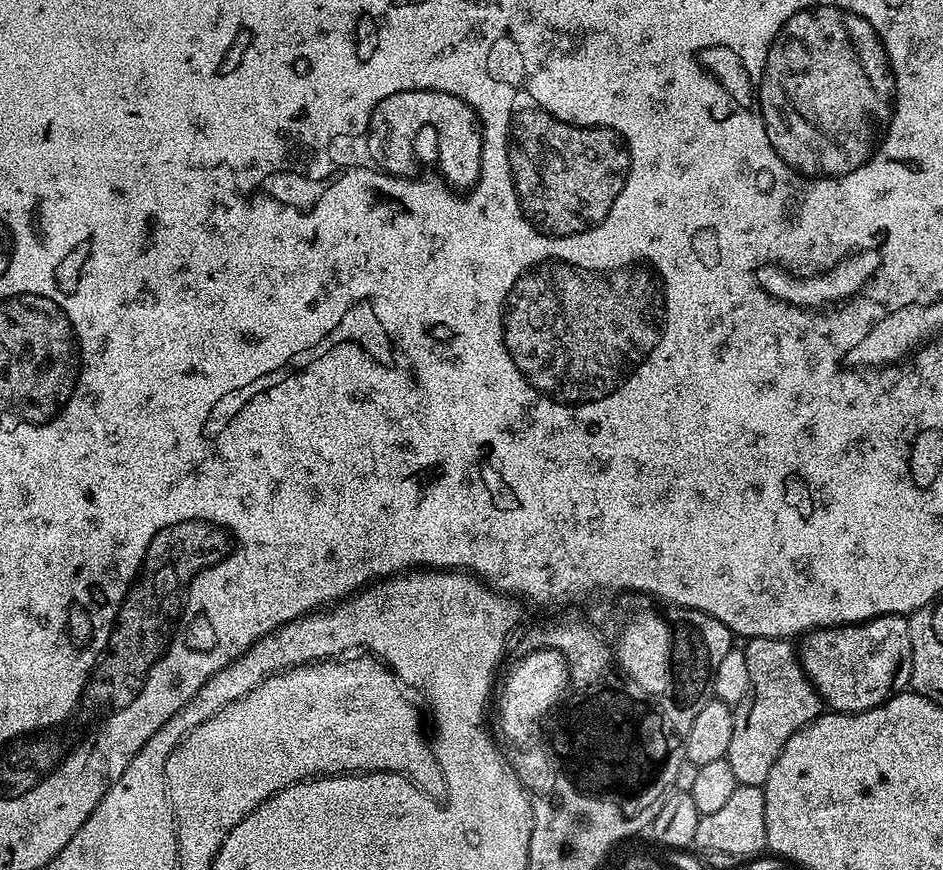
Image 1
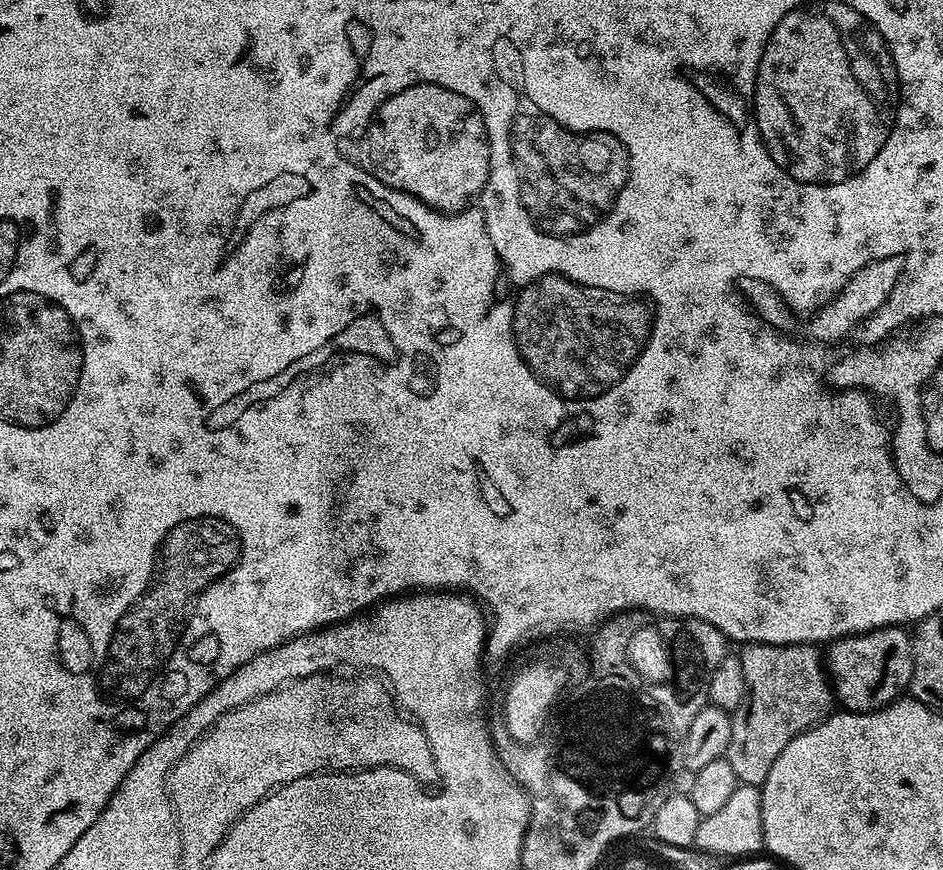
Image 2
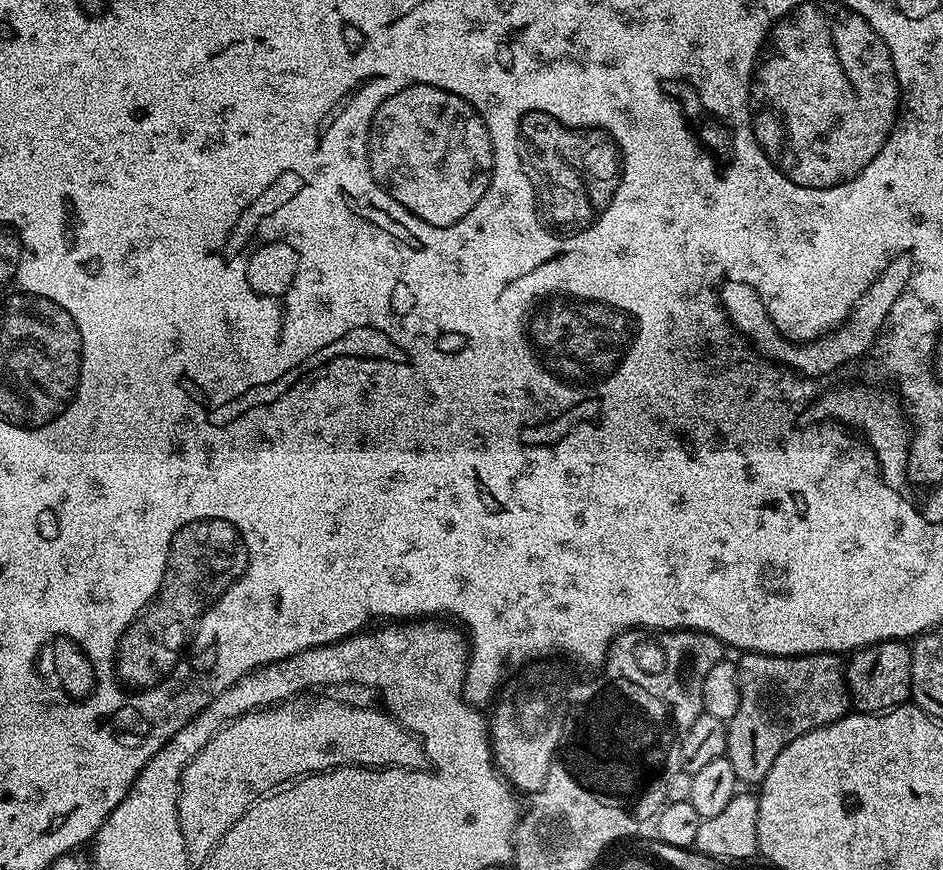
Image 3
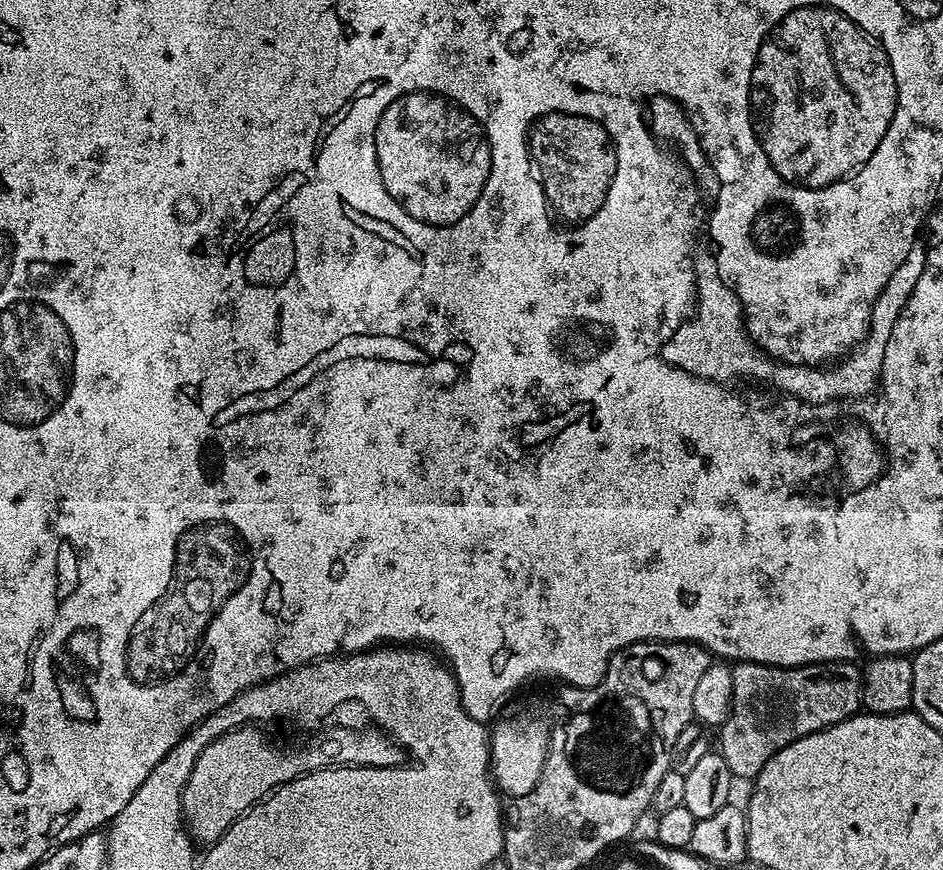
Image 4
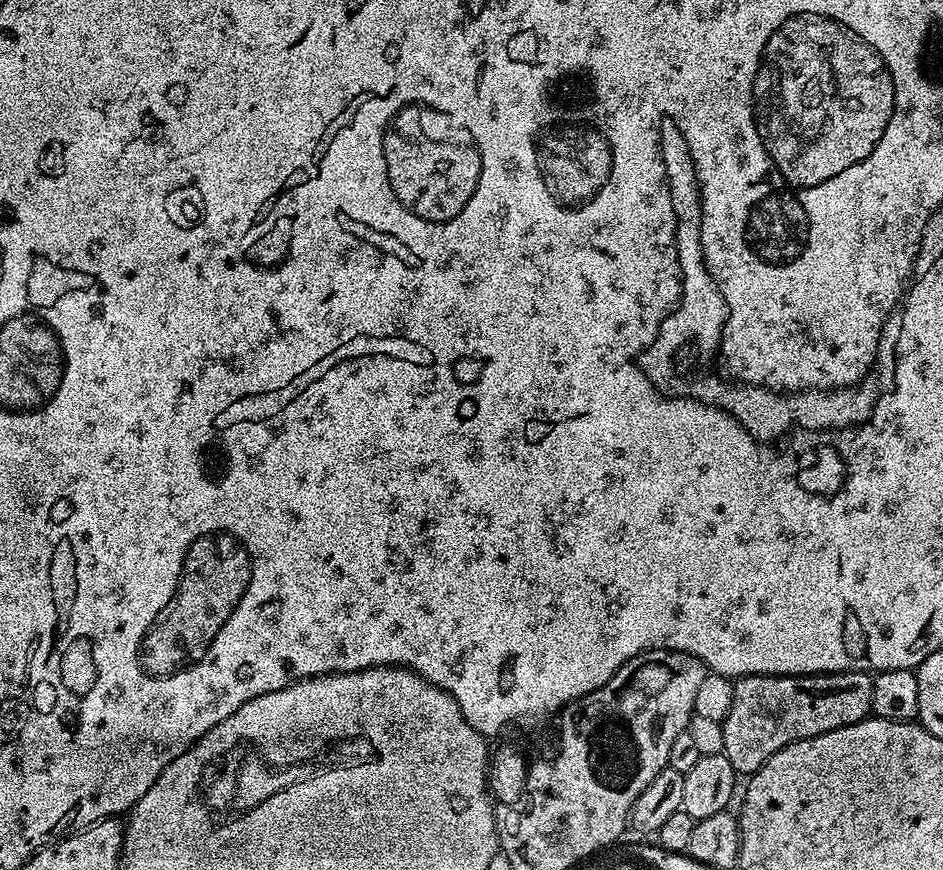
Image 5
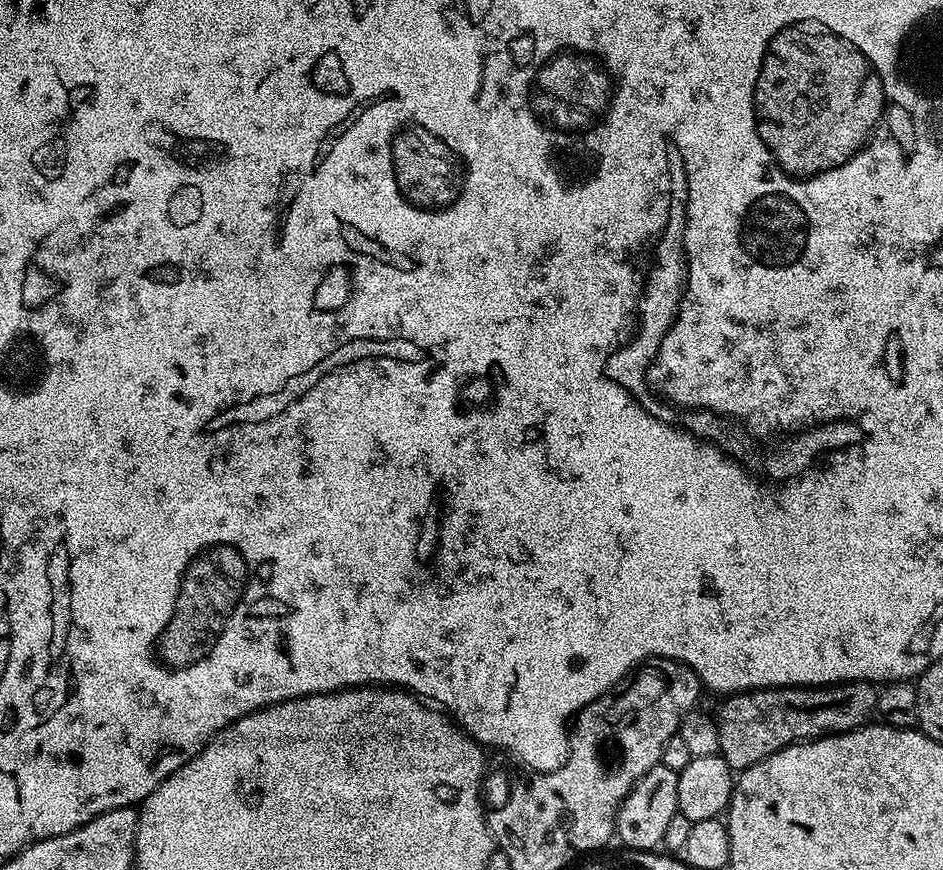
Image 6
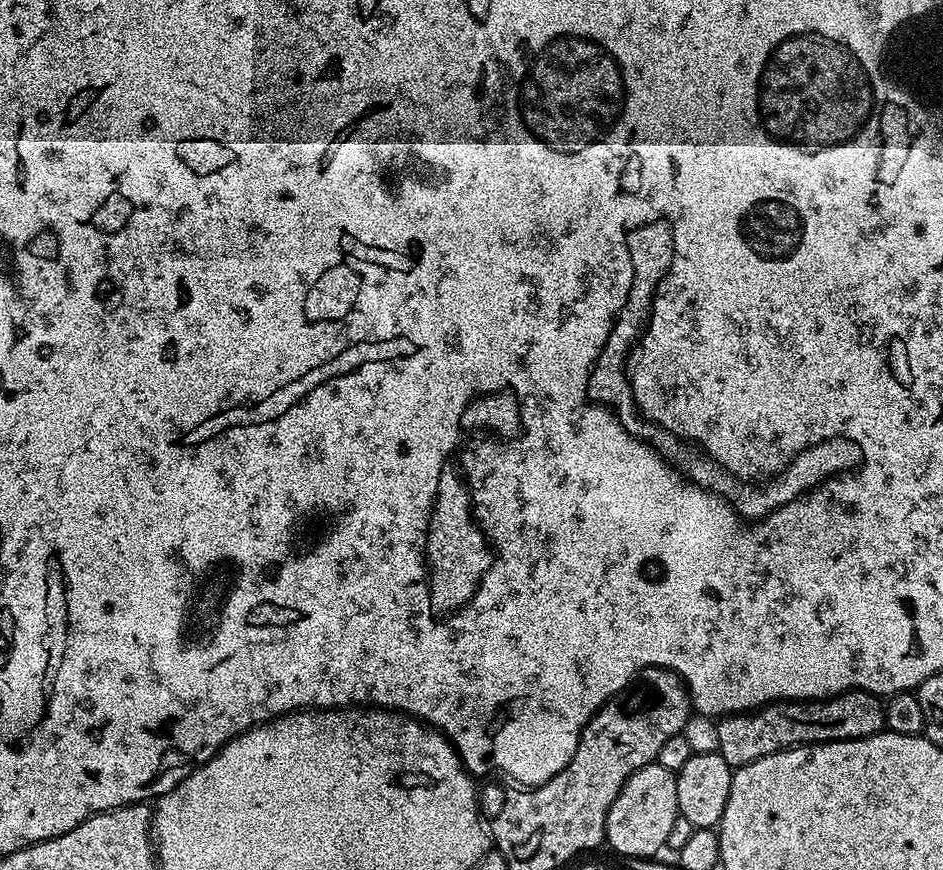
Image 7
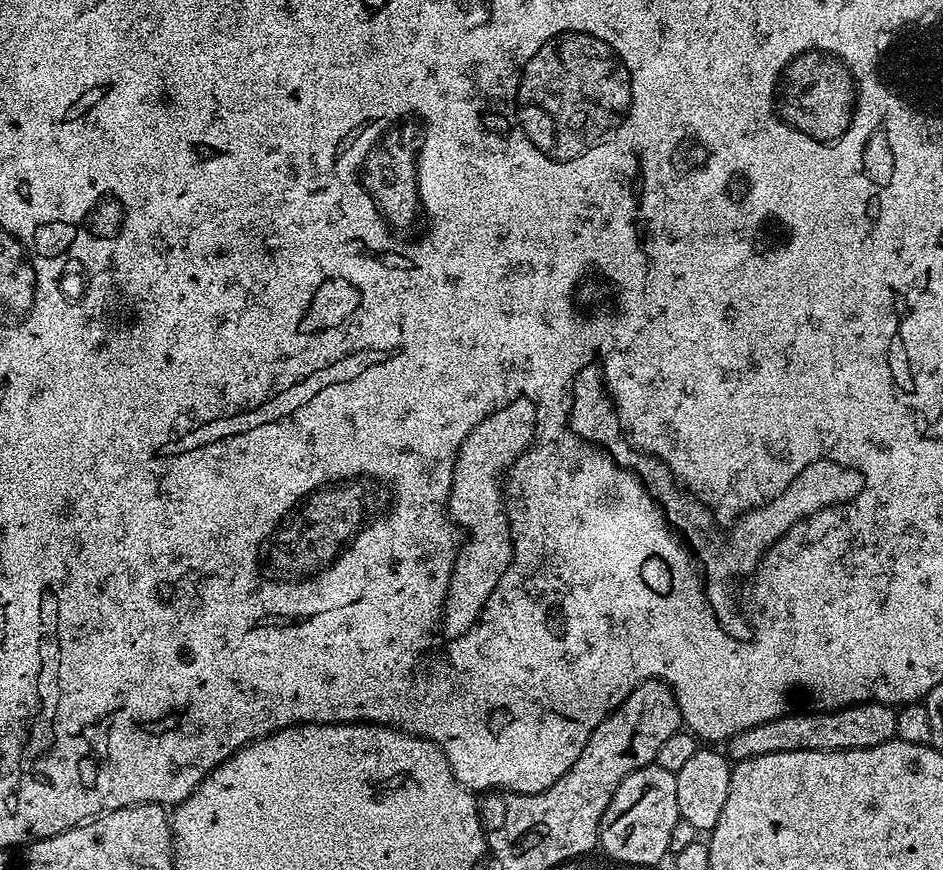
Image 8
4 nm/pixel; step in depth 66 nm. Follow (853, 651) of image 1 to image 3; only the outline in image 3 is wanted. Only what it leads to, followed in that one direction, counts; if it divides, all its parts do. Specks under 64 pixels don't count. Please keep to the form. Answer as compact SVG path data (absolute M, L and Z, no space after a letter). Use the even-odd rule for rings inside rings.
M887 640L851 653L846 671L851 703L855 707L857 704L861 713L879 714L909 703L912 695L912 650L905 641Z

